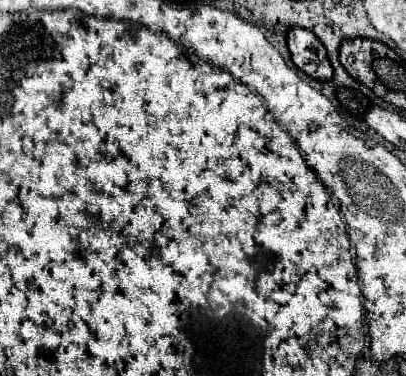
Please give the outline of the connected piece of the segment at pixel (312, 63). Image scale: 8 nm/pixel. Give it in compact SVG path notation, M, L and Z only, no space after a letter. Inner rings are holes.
M293 28L287 34L287 44L291 50L291 60L299 70L317 80L331 80L333 68L327 60L325 46L313 32Z

